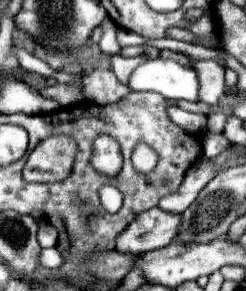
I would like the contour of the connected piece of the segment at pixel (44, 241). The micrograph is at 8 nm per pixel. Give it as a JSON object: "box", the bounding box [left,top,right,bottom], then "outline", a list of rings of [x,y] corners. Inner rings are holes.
{"box":[36,218,58,248],"outline":[[[38,218],[36,224],[38,224],[38,244],[42,248],[56,246],[56,242],[58,242],[58,230],[54,226],[50,226],[46,218]]]}

